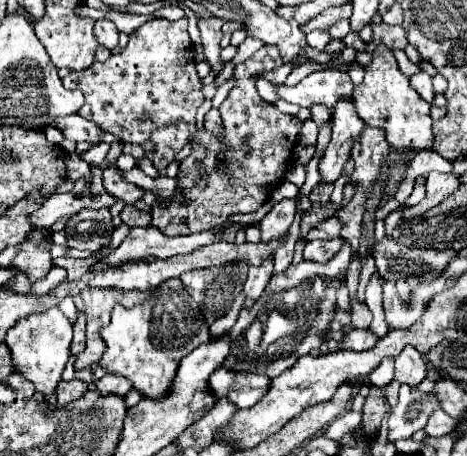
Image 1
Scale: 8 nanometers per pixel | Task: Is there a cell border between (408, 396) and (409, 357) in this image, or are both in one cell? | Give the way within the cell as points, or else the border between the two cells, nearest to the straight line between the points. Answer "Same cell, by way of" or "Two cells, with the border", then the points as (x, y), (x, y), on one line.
Two cells, with the border (393, 407), (398, 403), (399, 391), (403, 385), (407, 384), (418, 388)

